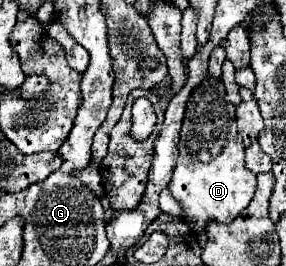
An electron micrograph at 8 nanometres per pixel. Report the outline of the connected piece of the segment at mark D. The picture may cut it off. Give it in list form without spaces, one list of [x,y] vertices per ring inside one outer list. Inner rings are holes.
[[[207,78],[187,102],[179,158],[169,182],[171,196],[183,208],[183,220],[193,222],[195,234],[203,232],[209,222],[229,222],[239,216],[251,202],[257,188],[257,178],[245,168],[245,146],[239,140],[235,124],[235,106],[225,100],[221,80]]]

